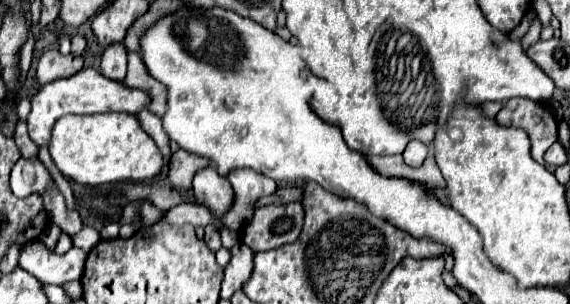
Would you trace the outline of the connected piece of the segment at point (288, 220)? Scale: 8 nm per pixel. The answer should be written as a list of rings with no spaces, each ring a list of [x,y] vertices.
[[[300,202],[286,206],[262,206],[256,210],[254,220],[244,226],[240,238],[254,252],[272,250],[288,242],[296,242],[302,232],[304,206]]]

